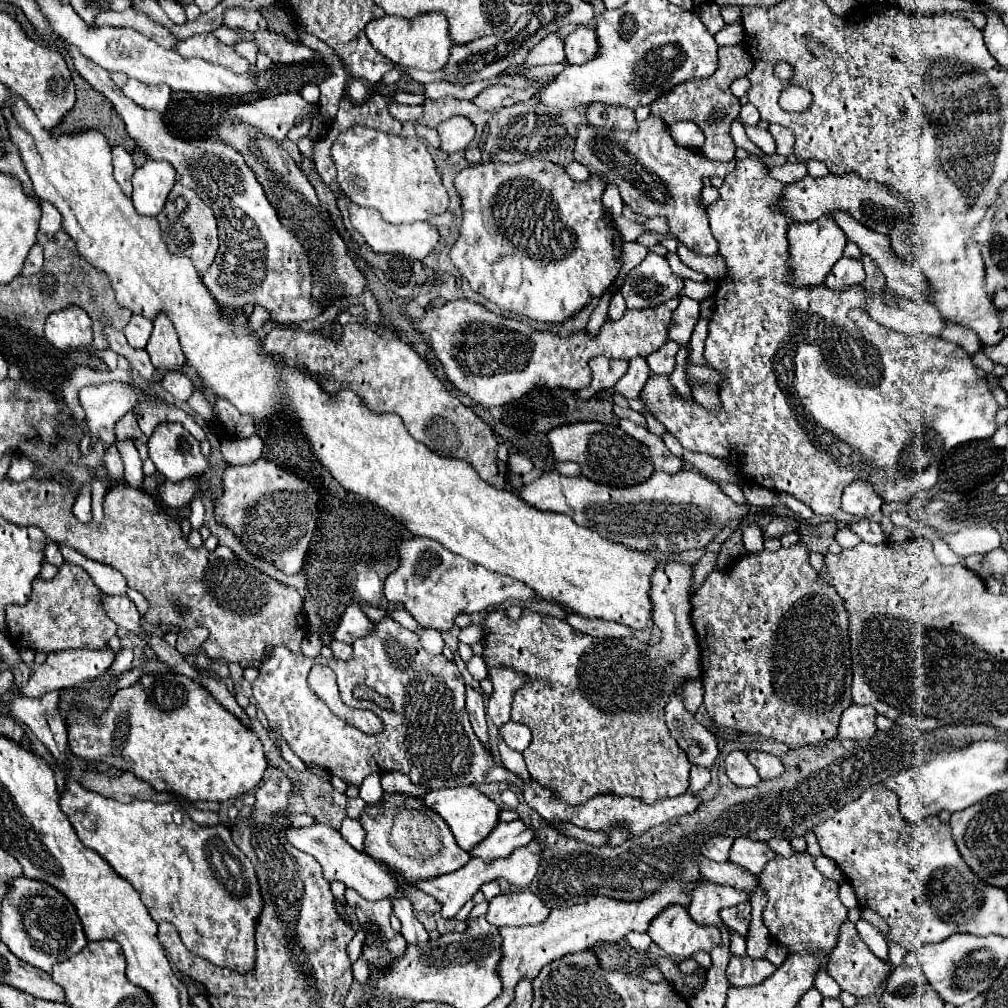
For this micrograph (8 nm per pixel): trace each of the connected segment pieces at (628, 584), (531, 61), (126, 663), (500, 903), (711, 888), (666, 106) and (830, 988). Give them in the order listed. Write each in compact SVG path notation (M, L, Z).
M13 95L11 101L13 103L3 111L7 113L11 139L19 145L35 193L59 209L63 215L63 229L75 239L79 253L91 265L109 275L117 301L123 307L129 307L133 313L139 313L147 319L155 319L159 311L169 315L177 329L187 365L199 373L201 381L215 395L231 401L241 413L253 415L255 423L271 417L275 409L283 409L293 415L301 425L311 451L319 463L339 481L339 485L357 497L389 511L413 535L441 541L441 545L445 545L449 551L463 555L465 559L483 565L489 571L523 581L527 587L539 593L541 599L557 603L563 609L571 609L571 613L577 613L585 619L617 621L631 629L645 629L649 625L653 613L653 603L649 599L651 575L657 569L659 559L649 553L623 547L621 543L605 539L587 527L579 527L567 515L539 511L523 503L511 491L495 489L493 485L485 483L465 461L439 457L423 443L415 441L397 415L373 415L367 411L363 401L347 389L331 397L323 393L317 381L313 381L301 367L291 369L273 361L271 355L263 353L261 341L255 337L255 333L247 329L247 315L239 313L237 317L225 321L215 299L201 283L197 269L191 265L191 259L183 255L171 255L167 251L155 217L137 215L131 199L123 195L119 183L113 179L111 147L101 133L53 137L39 125L39 119L35 113L31 113L31 107L21 97Z
M557 33L547 35L543 41L539 41L527 55L527 59L519 65L521 75L525 75L527 69L537 67L537 65L549 65L549 63L563 63L565 53L563 53L563 41Z
M119 649L117 655L115 655L115 663L113 663L113 671L115 675L121 675L123 671L127 671L131 667L131 661L133 661L133 651L131 649Z
M515 891L501 893L489 903L487 921L497 927L521 927L521 925L537 925L549 917L551 909L539 899L539 895L531 891Z
M707 881L703 889L695 889L695 897L691 897L691 909L687 911L695 923L717 927L723 943L729 943L731 929L727 929L727 925L721 921L719 911L723 907L733 907L743 901L749 901L749 893L741 889L725 889L723 885Z
M731 45L731 47L719 47L719 65L717 71L711 77L705 79L693 79L683 85L675 85L669 93L659 97L657 101L651 103L651 113L663 119L665 123L671 121L693 121L699 125L699 129L705 135L703 143L703 155L715 161L731 161L735 157L735 143L731 139L731 123L739 115L739 99L731 93L731 83L737 77L745 77L753 69L753 59L751 55L741 47L741 45Z
M821 969L821 973L815 975L815 987L821 991L823 997L831 997L831 999L839 999L841 995L841 987L835 983L833 977L827 975L825 969Z

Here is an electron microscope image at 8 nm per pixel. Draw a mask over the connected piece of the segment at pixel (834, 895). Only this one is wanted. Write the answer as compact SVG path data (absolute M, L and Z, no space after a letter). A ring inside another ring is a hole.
M795 853L791 857L775 857L767 863L759 875L767 889L767 907L763 911L763 923L777 943L789 947L791 953L801 951L831 951L839 941L839 929L847 921L847 909L839 899L839 885L833 879L823 877L815 869L815 857Z

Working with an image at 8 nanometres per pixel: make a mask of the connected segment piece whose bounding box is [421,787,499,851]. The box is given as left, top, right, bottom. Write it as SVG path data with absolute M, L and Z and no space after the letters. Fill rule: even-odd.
M455 787L455 789L439 789L439 791L427 791L421 799L427 807L431 807L441 819L451 827L457 843L469 851L473 849L499 821L499 807L485 797L477 787Z

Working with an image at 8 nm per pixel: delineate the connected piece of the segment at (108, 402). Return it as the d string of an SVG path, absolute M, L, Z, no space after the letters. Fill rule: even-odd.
M125 383L83 387L79 401L85 411L85 423L91 437L89 445L93 447L95 443L103 443L109 447L115 443L115 423L137 403L137 389Z

